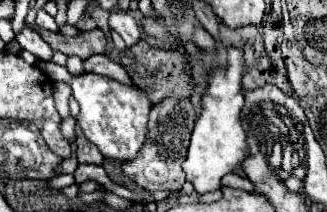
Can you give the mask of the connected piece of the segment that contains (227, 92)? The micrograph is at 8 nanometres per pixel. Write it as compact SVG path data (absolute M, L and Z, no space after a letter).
M230 48L228 50L228 68L216 68L212 70L212 76L208 78L208 92L202 98L202 114L194 126L188 156L182 164L188 182L194 186L198 194L212 192L220 188L220 180L224 174L232 172L248 154L246 144L246 132L240 124L240 110L244 106L242 92L242 76L244 76L244 62L242 62L242 50Z

